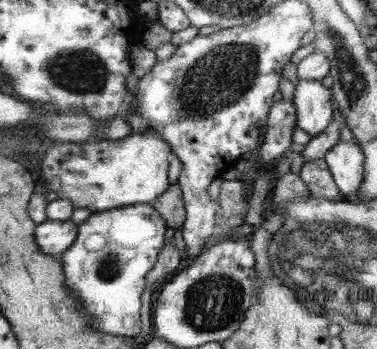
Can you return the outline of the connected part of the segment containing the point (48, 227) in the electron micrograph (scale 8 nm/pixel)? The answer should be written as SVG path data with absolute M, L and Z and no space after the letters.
M72 220L42 221L36 225L34 236L39 249L49 255L61 255L73 245L78 232L78 225Z

